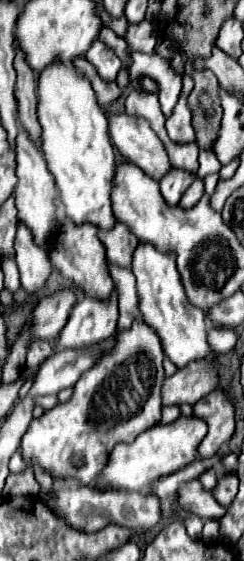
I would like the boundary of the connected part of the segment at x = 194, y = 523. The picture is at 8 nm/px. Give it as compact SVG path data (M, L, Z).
M189 516L185 522L185 528L187 528L187 534L191 538L201 538L201 530L203 530L203 520L197 518L197 516Z

